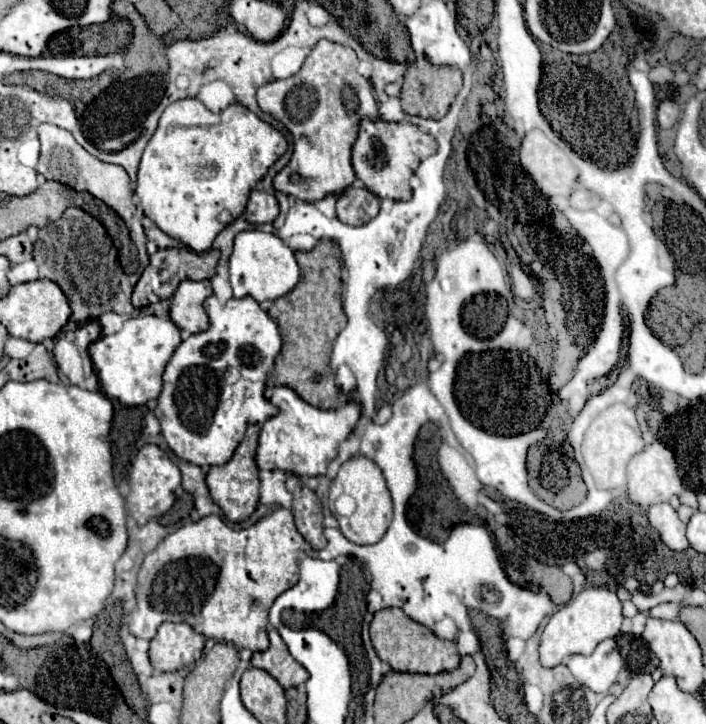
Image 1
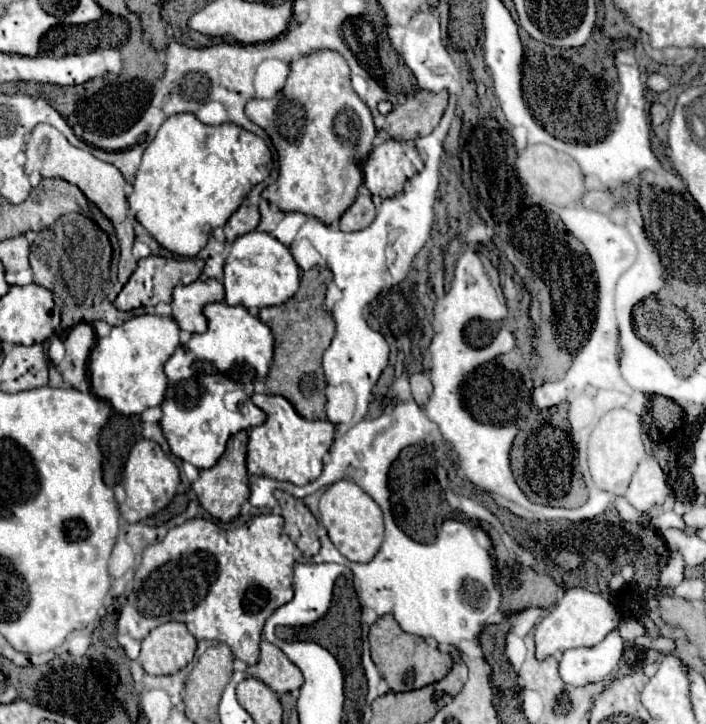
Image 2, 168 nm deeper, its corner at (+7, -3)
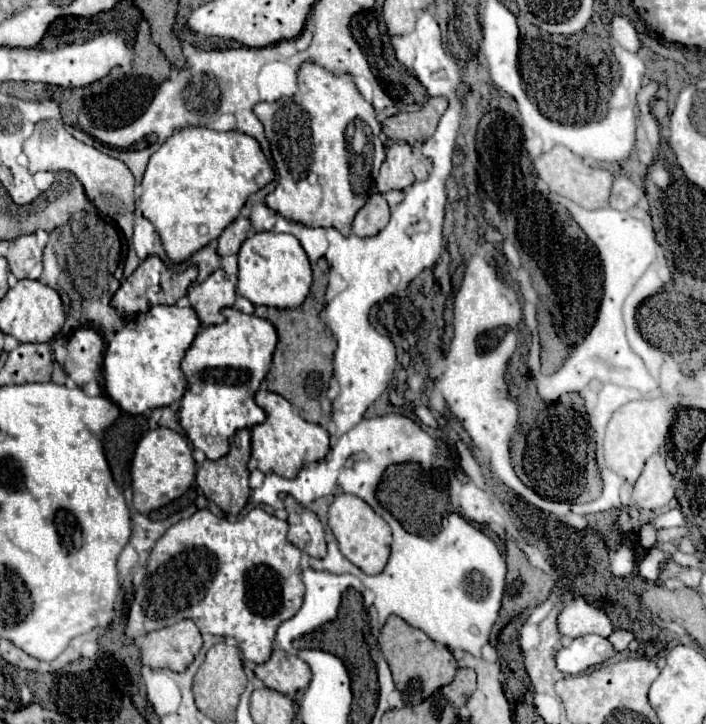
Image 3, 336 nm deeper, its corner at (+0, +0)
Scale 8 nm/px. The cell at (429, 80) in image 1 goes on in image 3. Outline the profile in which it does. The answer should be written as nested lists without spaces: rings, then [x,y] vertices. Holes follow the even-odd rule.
[[[430,97],[426,105],[412,113],[398,113],[382,121],[382,131],[386,137],[404,141],[408,145],[420,145],[430,135],[434,135],[440,117],[444,115],[448,101],[444,97]]]

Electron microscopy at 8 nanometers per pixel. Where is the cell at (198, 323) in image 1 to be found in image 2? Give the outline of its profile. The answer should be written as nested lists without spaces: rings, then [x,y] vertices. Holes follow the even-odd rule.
[[[215,278],[197,280],[187,286],[175,286],[173,290],[173,318],[177,320],[179,328],[185,332],[205,332],[207,318],[203,308],[209,302],[221,302],[225,298],[223,284]]]

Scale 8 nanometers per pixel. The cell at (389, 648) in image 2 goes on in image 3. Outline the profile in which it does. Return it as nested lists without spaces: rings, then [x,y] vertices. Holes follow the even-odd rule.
[[[390,615],[388,621],[384,623],[380,637],[378,637],[378,645],[390,665],[394,683],[396,683],[398,691],[402,693],[402,699],[406,705],[422,703],[436,689],[448,685],[456,675],[458,665],[456,665],[454,655],[444,645],[438,647],[426,633],[410,627],[404,619],[400,619],[396,615]]]

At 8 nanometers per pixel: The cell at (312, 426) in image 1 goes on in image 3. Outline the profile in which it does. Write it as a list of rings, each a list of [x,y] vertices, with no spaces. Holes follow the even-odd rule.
[[[260,389],[256,393],[256,403],[266,411],[268,417],[262,425],[256,425],[252,429],[252,457],[248,463],[250,471],[254,469],[260,469],[264,473],[272,471],[286,479],[294,479],[306,463],[322,461],[326,457],[326,453],[330,451],[330,435],[322,425],[308,423],[306,419],[302,419],[298,409],[294,409],[278,393]]]

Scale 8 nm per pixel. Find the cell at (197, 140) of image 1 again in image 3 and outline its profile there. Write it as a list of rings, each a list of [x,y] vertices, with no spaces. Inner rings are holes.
[[[182,127],[170,135],[162,147],[150,157],[144,179],[142,179],[142,197],[138,209],[160,233],[164,249],[174,263],[188,259],[192,253],[214,241],[238,215],[246,199],[268,185],[274,179],[274,171],[268,165],[266,155],[262,153],[260,143],[240,131],[212,131],[208,127]]]

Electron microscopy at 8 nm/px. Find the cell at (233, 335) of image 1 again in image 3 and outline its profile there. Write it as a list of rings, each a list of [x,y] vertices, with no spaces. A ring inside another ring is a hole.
[[[226,307],[222,313],[226,321],[204,327],[180,363],[188,383],[178,407],[180,425],[192,447],[204,451],[210,461],[218,461],[228,453],[228,439],[234,431],[266,421],[266,413],[254,403],[254,385],[260,385],[266,377],[278,341],[270,321],[246,315],[234,307]]]

